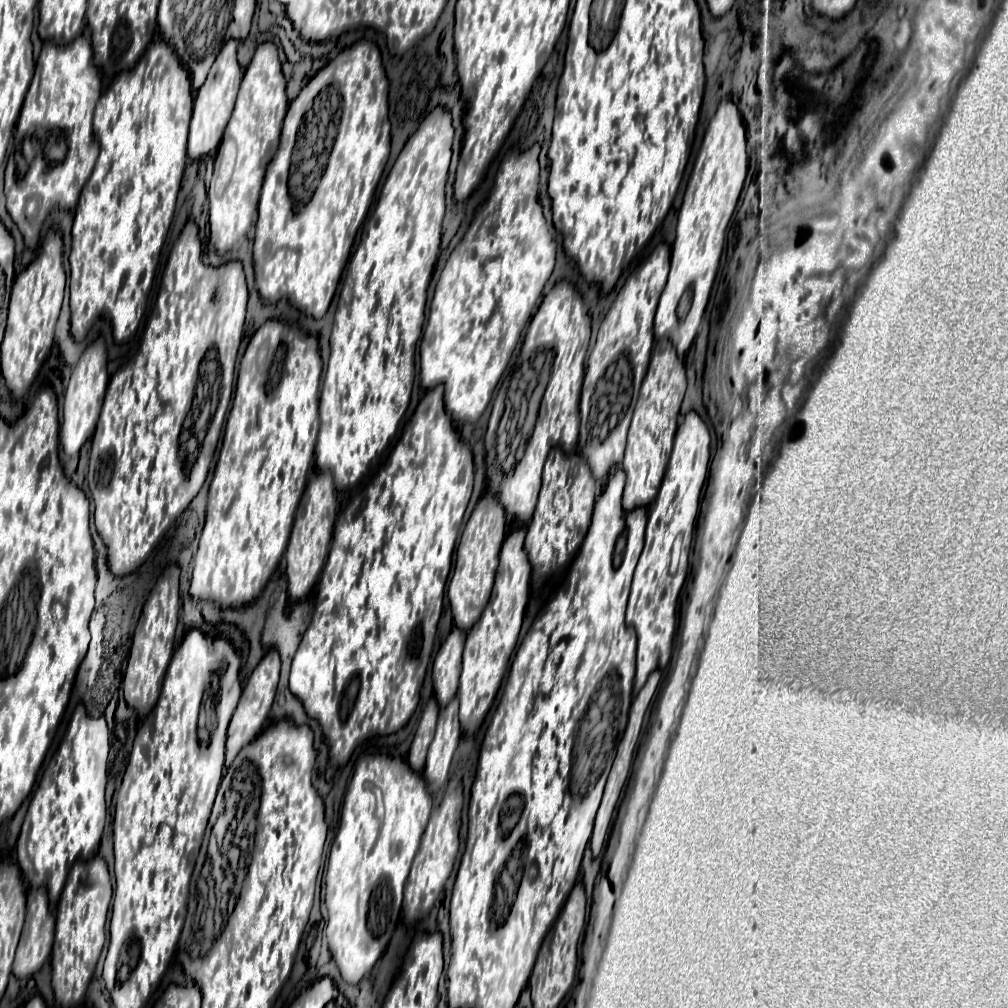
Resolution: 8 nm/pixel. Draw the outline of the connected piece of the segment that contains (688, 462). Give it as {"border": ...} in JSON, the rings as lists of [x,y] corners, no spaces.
{"border":[[[688,412],[684,416],[684,420],[678,424],[678,430],[676,430],[676,436],[674,436],[674,448],[672,448],[672,454],[670,454],[670,462],[668,462],[668,468],[666,468],[666,474],[664,474],[664,480],[662,480],[662,486],[660,486],[660,492],[656,496],[656,502],[650,506],[650,510],[654,506],[664,506],[664,518],[662,518],[662,530],[664,528],[670,528],[670,534],[676,536],[676,534],[682,534],[684,536],[684,548],[682,548],[682,564],[688,562],[688,550],[690,550],[690,544],[692,544],[692,536],[694,536],[694,524],[696,524],[696,516],[698,516],[698,502],[700,502],[700,492],[702,492],[702,486],[704,486],[704,480],[706,480],[706,472],[708,472],[708,460],[710,460],[711,436],[708,432],[708,426],[702,422],[702,418],[696,414],[696,412]]]}

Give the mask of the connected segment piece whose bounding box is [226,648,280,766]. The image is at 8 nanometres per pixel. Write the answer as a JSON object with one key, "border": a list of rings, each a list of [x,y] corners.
{"border":[[[272,648],[262,660],[260,664],[252,670],[244,690],[242,690],[242,696],[240,696],[240,702],[234,710],[232,720],[230,720],[230,726],[228,726],[228,742],[226,742],[226,766],[230,766],[230,762],[234,760],[234,756],[238,754],[238,750],[242,746],[246,746],[250,740],[256,738],[256,734],[262,730],[264,722],[266,722],[266,716],[270,712],[270,706],[274,702],[274,694],[276,694],[276,686],[278,686],[278,674],[280,674],[280,656],[278,652]]]}

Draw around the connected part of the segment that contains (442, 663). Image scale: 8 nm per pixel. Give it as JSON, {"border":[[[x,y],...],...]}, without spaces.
{"border":[[[452,628],[448,638],[442,642],[442,646],[434,658],[434,666],[432,666],[434,694],[436,694],[436,700],[442,708],[448,704],[448,700],[458,690],[464,638],[466,638],[466,634],[462,630]]]}

